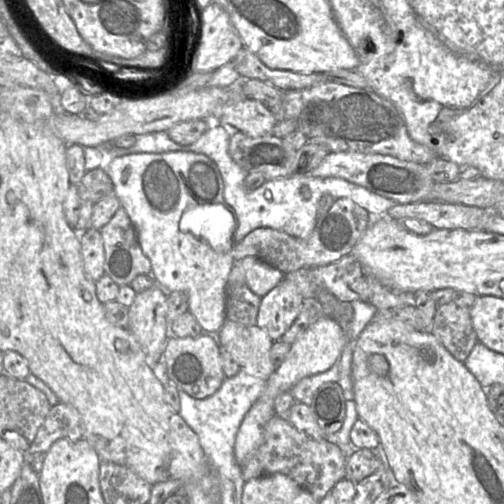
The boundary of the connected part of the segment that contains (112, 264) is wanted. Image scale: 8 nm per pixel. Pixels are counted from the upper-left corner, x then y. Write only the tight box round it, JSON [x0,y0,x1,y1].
[100,206,151,286]

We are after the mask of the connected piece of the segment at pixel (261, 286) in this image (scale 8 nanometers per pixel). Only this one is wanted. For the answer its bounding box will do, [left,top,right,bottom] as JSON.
[239,256,285,297]

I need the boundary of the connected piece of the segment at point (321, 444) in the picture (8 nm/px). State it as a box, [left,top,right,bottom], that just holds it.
[241,414,347,501]

